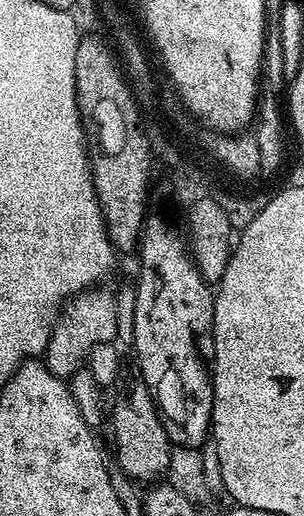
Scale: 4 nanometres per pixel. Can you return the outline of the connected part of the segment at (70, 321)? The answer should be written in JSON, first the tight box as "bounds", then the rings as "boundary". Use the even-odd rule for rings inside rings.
{"bounds":[46,287,117,379],"boundary":[[[93,287],[77,293],[65,304],[52,331],[52,338],[46,350],[46,364],[55,377],[68,379],[72,373],[87,362],[89,353],[98,343],[117,340],[116,298],[113,290]]]}

